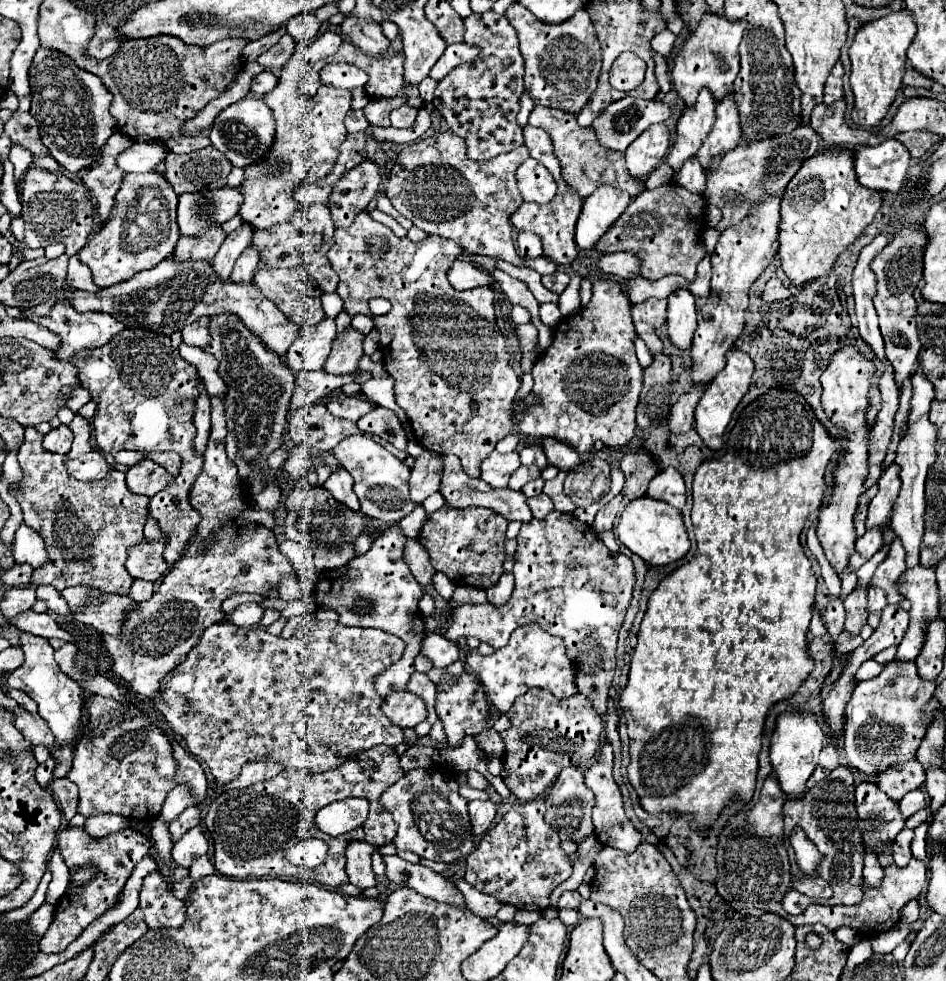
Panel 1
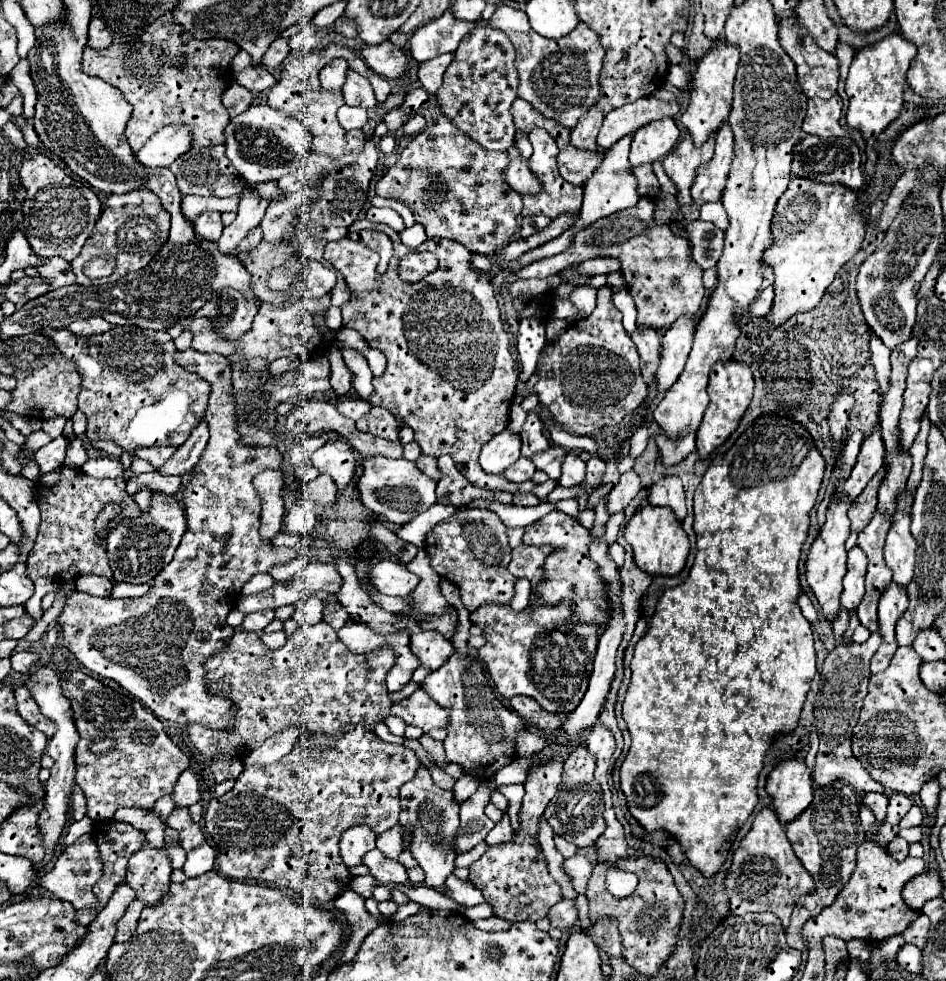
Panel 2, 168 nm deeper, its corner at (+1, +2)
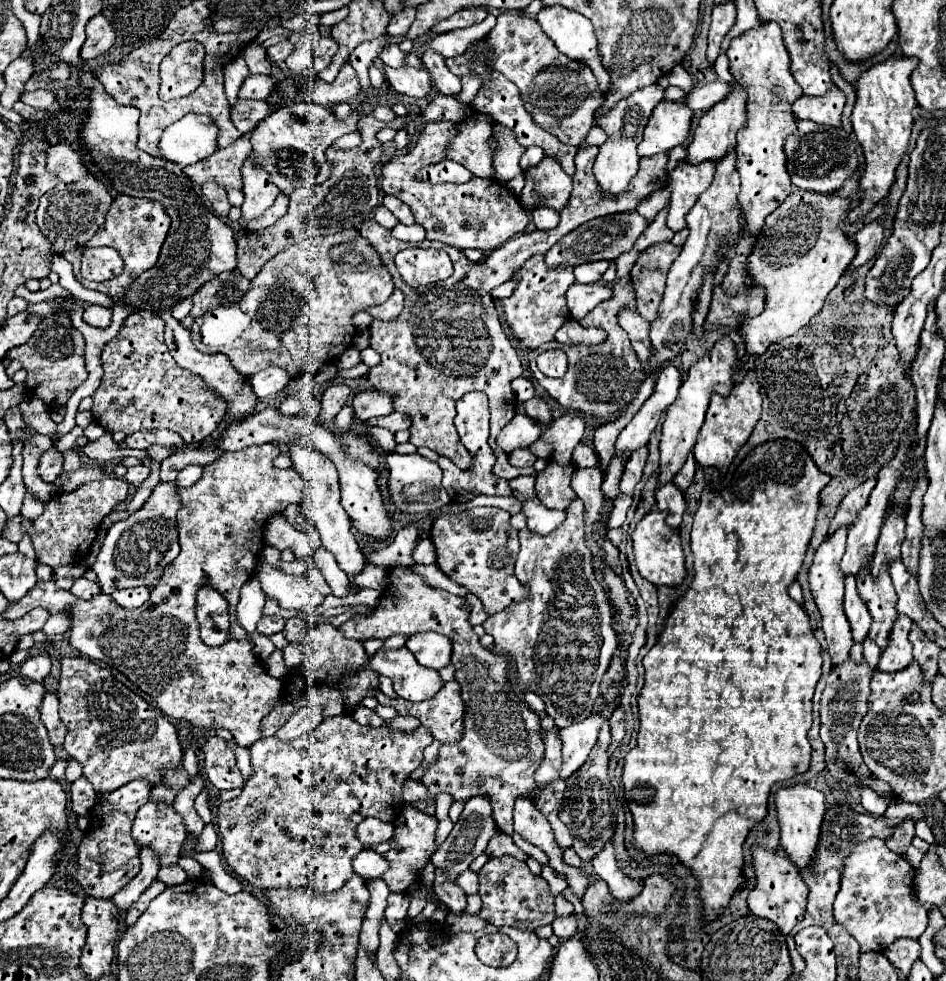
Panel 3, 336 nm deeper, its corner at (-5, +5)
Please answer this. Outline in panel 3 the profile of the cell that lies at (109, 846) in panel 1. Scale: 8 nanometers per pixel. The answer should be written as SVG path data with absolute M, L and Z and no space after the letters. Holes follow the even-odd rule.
M137 779L115 793L107 793L101 797L91 809L91 823L85 831L85 837L79 845L79 873L77 883L87 887L87 893L93 897L113 897L119 889L123 889L137 873L139 873L139 847L131 837L131 821L141 805L147 803L151 793L151 785L147 781Z

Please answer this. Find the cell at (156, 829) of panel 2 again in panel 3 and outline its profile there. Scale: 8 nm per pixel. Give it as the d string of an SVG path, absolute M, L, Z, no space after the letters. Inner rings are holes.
M163 783L163 785L157 785L157 787L153 787L153 791L151 791L151 801L161 801L161 803L165 803L165 805L173 805L173 801L175 801L175 793Z

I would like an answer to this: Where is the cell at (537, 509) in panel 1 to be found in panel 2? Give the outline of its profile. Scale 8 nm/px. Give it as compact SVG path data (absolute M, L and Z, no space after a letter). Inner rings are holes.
M515 492L513 494L513 504L517 506L537 506L539 498L535 494L525 494L525 492Z

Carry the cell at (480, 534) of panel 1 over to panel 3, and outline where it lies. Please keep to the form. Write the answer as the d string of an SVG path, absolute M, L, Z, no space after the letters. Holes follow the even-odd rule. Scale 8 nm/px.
M475 507L457 515L441 515L431 527L431 541L437 549L439 569L455 583L469 589L469 593L477 595L487 615L503 611L507 605L515 605L529 595L529 587L513 573L519 553L519 537L509 525L509 517L511 515L499 507Z

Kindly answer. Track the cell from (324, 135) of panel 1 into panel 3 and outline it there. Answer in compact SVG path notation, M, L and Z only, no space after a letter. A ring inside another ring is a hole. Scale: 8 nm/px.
M345 65L341 69L341 75L337 75L335 83L325 83L325 81L315 81L311 85L311 93L309 99L313 103L323 105L325 109L333 111L333 107L337 103L345 103L351 101L355 95L359 93L359 81L355 71L351 69L351 65Z

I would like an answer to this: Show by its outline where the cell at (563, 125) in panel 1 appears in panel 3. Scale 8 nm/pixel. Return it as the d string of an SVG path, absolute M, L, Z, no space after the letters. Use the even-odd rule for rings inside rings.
M495 73L495 81L493 81L491 85L487 85L487 89L479 89L479 95L475 97L475 107L477 107L479 113L487 113L487 115L491 115L497 123L509 127L509 129L517 135L517 141L519 141L521 145L525 145L525 147L529 147L529 145L539 145L539 147L545 151L545 155L553 155L553 157L559 159L559 163L561 163L561 167L563 167L563 171L565 171L567 175L573 175L573 173L575 173L575 163L573 163L575 149L573 149L571 145L565 145L563 141L559 141L555 135L547 133L543 127L539 127L539 125L533 121L531 113L525 109L525 105L523 105L523 101L521 101L519 89L517 89L511 81L507 81L501 73Z

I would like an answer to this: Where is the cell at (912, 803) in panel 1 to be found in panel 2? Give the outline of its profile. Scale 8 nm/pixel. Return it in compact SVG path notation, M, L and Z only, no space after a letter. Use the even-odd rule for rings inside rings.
M913 806L913 808L907 812L907 816L901 820L899 826L901 826L901 828L923 826L923 812L921 812L921 808L919 808L919 806Z

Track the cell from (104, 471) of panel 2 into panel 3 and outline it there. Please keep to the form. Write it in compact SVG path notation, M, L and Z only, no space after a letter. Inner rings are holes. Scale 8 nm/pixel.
M135 465L135 467L129 467L129 469L127 469L125 481L129 481L129 483L131 483L131 485L135 485L135 487L139 487L147 477L149 477L149 467Z

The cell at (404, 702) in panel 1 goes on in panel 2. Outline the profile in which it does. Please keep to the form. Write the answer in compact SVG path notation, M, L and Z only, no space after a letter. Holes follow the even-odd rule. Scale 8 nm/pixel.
M417 688L409 698L393 704L393 716L405 720L405 724L419 726L425 734L433 728L447 728L449 714L441 708L425 690Z

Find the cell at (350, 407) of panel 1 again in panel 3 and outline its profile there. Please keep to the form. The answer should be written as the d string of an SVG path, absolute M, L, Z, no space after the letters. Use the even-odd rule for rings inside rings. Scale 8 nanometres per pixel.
M371 389L371 391L361 391L353 397L353 413L359 421L381 417L391 411L393 411L391 395L387 393L375 393L375 389Z

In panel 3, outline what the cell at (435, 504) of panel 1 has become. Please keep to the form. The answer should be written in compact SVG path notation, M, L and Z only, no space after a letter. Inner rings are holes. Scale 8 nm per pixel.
M389 453L387 455L387 493L389 493L389 505L395 507L401 513L425 517L429 511L447 505L451 499L441 487L443 473L437 463L421 457L419 453L413 455L399 455L399 453Z

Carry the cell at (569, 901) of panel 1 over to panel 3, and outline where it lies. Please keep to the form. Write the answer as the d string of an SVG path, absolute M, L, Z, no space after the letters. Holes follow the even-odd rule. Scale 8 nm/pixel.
M575 915L557 917L557 919L551 923L551 927L553 927L553 933L555 933L557 937L569 939L569 937L573 937L575 931L577 931L577 919L575 919Z

